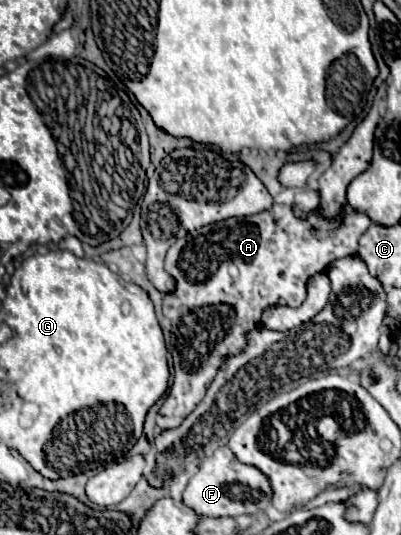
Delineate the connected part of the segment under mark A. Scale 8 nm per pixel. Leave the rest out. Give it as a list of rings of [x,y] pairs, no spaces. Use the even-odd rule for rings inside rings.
[[[274,203],[272,209],[262,213],[218,221],[178,239],[166,255],[166,271],[176,279],[176,291],[168,295],[164,303],[164,315],[172,321],[172,361],[176,373],[170,393],[156,415],[156,425],[160,429],[178,427],[204,399],[204,393],[210,387],[222,359],[238,353],[246,345],[246,333],[258,327],[264,307],[298,307],[306,299],[306,281],[324,271],[334,259],[354,255],[358,251],[360,235],[370,225],[370,217],[354,211],[352,207],[346,207],[344,215],[336,219],[326,219],[320,211],[310,211],[308,217],[296,217],[292,205]],[[182,349],[198,349],[198,357],[190,363],[190,357],[182,355]]]

